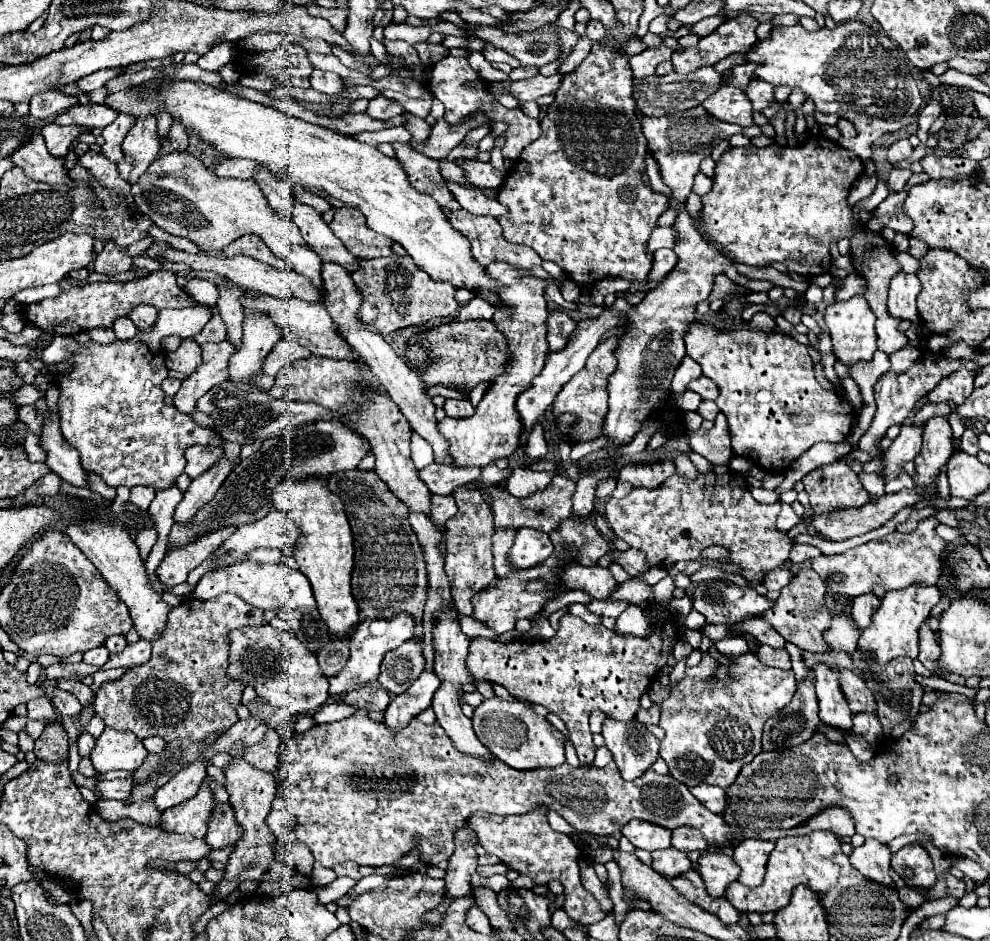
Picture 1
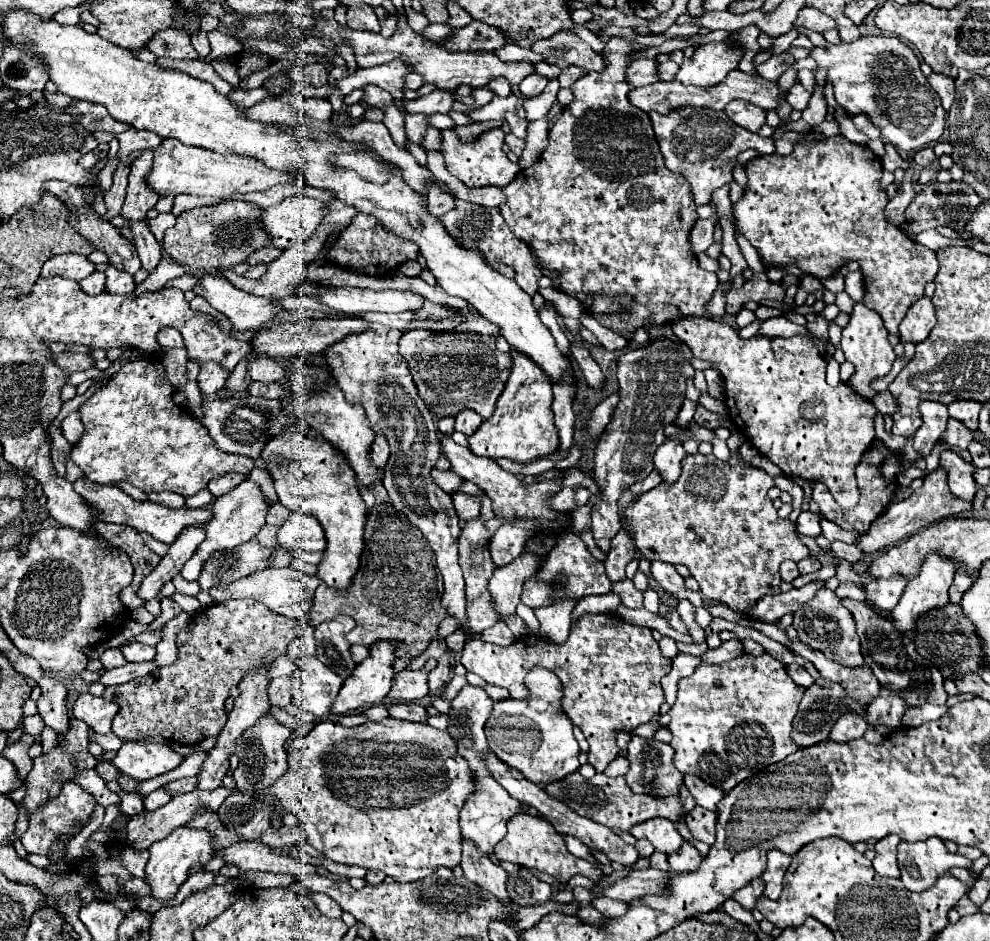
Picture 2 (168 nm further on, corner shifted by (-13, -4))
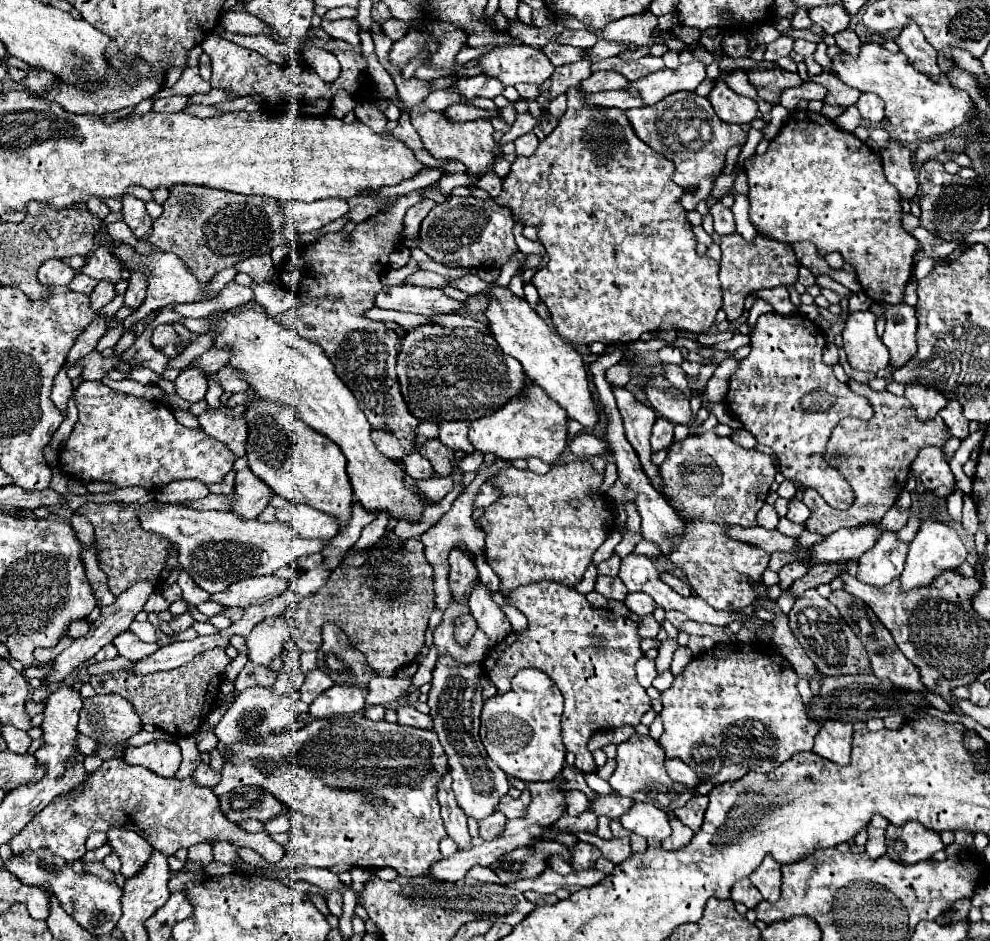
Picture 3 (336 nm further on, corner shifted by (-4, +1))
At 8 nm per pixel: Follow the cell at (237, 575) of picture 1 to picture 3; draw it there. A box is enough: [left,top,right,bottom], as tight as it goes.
[211,575,289,607]

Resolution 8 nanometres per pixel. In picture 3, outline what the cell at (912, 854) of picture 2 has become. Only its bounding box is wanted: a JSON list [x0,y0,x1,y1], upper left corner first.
[887,821,945,865]

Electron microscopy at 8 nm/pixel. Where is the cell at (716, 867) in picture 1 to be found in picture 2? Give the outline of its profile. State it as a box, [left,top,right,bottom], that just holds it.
[732,878,764,910]

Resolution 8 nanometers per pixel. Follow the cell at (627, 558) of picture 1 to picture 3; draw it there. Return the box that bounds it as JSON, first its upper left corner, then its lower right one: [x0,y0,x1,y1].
[661,573,691,597]

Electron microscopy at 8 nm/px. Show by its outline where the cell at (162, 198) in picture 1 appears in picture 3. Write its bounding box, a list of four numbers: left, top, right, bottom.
[281,199,349,233]

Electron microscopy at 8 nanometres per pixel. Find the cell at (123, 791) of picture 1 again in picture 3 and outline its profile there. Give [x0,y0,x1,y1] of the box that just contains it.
[193,763,221,787]

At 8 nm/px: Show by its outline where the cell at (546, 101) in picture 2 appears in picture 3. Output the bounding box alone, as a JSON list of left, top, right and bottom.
[513,133,539,155]

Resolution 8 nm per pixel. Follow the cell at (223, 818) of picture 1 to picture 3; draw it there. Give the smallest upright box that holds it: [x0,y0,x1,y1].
[219,785,285,823]

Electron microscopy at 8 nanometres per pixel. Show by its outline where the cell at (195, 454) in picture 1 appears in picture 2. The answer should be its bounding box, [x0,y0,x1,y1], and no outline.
[208,472,246,496]

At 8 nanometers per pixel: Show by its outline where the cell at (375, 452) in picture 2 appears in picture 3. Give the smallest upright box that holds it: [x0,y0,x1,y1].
[373,431,415,461]

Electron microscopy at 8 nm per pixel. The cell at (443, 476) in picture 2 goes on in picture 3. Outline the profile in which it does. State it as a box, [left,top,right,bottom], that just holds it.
[401,451,433,479]

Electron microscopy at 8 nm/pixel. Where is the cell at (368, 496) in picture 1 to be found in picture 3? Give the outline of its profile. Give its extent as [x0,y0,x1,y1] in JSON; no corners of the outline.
[289,535,435,677]

